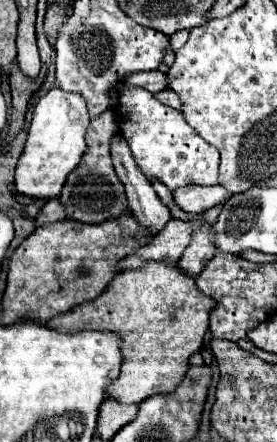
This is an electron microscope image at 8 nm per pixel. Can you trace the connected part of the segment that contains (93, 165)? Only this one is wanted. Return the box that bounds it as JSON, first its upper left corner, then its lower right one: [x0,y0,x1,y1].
[60,110,128,224]

